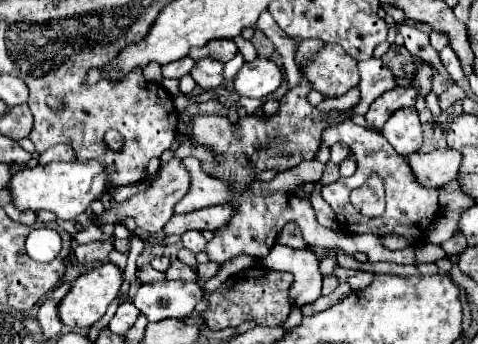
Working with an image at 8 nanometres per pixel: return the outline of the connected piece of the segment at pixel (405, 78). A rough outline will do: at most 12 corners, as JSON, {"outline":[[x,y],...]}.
{"outline":[[390,45],[384,65],[394,71],[398,87],[416,87],[416,111],[430,121],[424,97],[432,89],[432,67]]}

